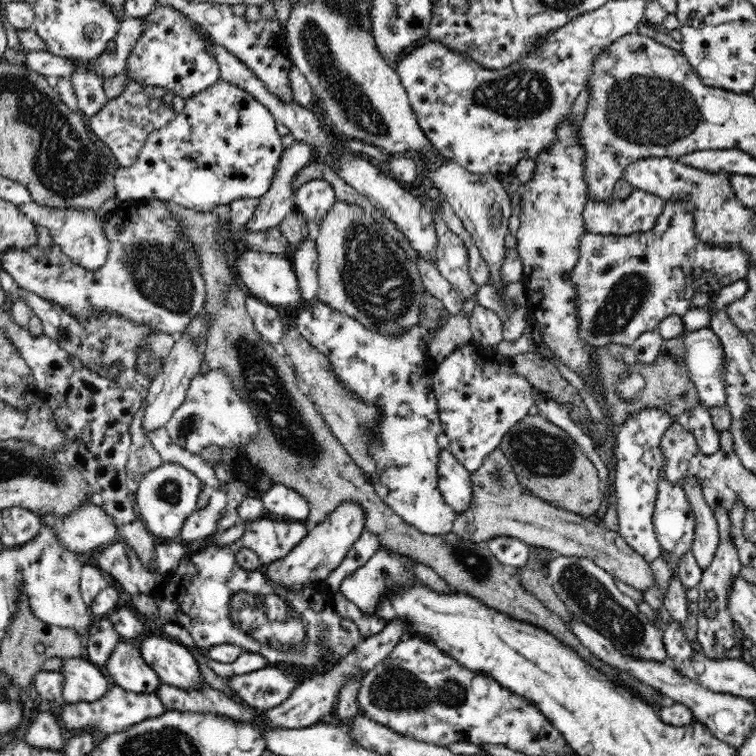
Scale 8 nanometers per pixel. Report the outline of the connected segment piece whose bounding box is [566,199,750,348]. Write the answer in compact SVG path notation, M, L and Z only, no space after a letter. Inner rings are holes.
M672 199L665 201L663 211L660 213L656 224L652 230L645 233L634 233L628 236L618 236L617 234L592 234L584 233L580 237L578 244L579 259L572 272L566 274L566 277L574 283L576 287L576 312L579 319L579 334L582 337L582 341L586 342L592 348L600 348L608 346L608 344L622 344L623 346L633 347L640 334L646 332L657 331L660 322L671 315L679 315L682 317L693 306L692 298L696 292L706 292L706 294L714 294L718 290L728 286L733 282L746 278L746 272L750 264L748 259L748 253L740 247L720 247L718 245L710 245L704 243L696 237L694 232L694 217L692 217L692 209L688 205L684 204L684 199Z

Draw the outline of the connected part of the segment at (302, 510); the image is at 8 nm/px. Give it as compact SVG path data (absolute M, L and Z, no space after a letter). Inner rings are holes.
M275 483L261 496L264 508L277 514L278 517L287 517L289 520L304 521L309 515L308 501L294 489Z

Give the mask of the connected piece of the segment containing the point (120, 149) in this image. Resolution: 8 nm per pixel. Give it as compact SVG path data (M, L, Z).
M129 77L127 85L119 96L108 99L98 114L87 120L90 132L95 134L95 140L107 150L120 167L132 166L149 134L167 126L177 116L172 104L166 105L162 99L148 96L144 87Z

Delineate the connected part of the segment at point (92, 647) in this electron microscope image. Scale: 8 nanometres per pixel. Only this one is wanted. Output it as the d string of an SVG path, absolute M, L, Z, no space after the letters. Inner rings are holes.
M95 618L89 626L88 637L84 643L85 657L98 667L104 667L115 644L120 641L121 636L108 618Z

